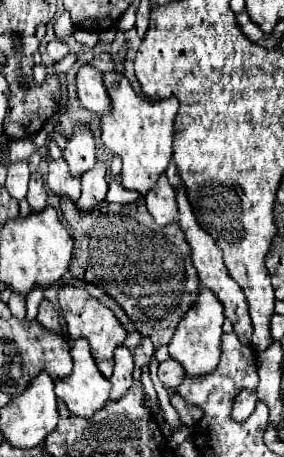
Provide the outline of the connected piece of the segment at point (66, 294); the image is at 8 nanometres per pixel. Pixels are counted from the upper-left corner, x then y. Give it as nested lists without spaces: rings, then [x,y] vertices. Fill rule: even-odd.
[[[74,286],[58,288],[58,302],[62,306],[62,314],[64,314],[64,320],[68,324],[68,336],[70,336],[70,340],[86,338],[88,344],[90,344],[90,352],[92,352],[92,358],[94,358],[98,370],[106,378],[110,378],[112,370],[114,370],[114,350],[126,338],[126,330],[122,328],[122,324],[116,320],[116,316],[112,314],[112,310],[108,310],[106,306],[102,306],[98,300],[92,300],[90,294],[84,288],[74,288]]]

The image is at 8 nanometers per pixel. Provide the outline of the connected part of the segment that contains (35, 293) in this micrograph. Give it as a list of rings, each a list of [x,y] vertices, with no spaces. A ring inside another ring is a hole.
[[[34,287],[32,292],[26,298],[26,316],[25,319],[31,321],[36,320],[38,307],[44,299],[44,290],[40,287]]]

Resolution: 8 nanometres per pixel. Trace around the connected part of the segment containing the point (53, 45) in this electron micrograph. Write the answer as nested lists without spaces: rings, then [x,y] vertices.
[[[52,40],[52,42],[48,42],[46,52],[48,52],[48,56],[52,60],[62,60],[68,54],[68,46],[64,42],[60,42],[60,40]]]

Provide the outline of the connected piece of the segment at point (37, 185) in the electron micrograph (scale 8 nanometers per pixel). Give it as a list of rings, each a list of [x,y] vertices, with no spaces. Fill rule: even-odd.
[[[32,174],[30,176],[30,188],[28,188],[28,196],[26,196],[32,212],[42,212],[46,208],[46,200],[48,200],[48,190],[44,186],[44,180],[40,174]]]

